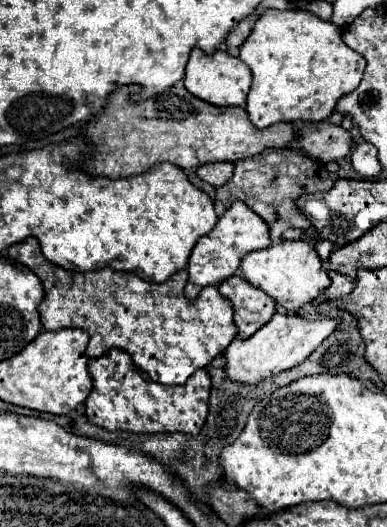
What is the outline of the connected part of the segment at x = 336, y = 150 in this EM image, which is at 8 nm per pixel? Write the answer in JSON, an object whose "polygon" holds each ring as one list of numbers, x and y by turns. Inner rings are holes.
{"polygon":[[296,121,298,127,298,147,320,161,340,161,352,151,352,133,342,125,324,121]]}

